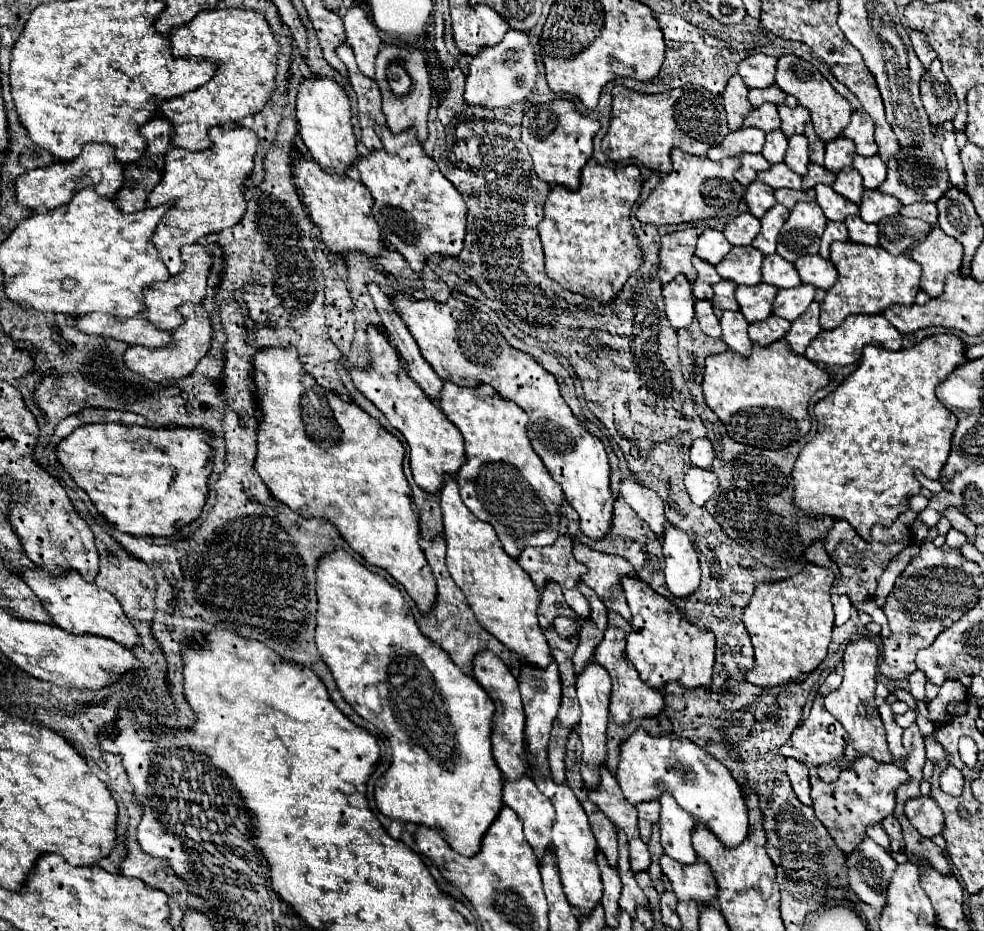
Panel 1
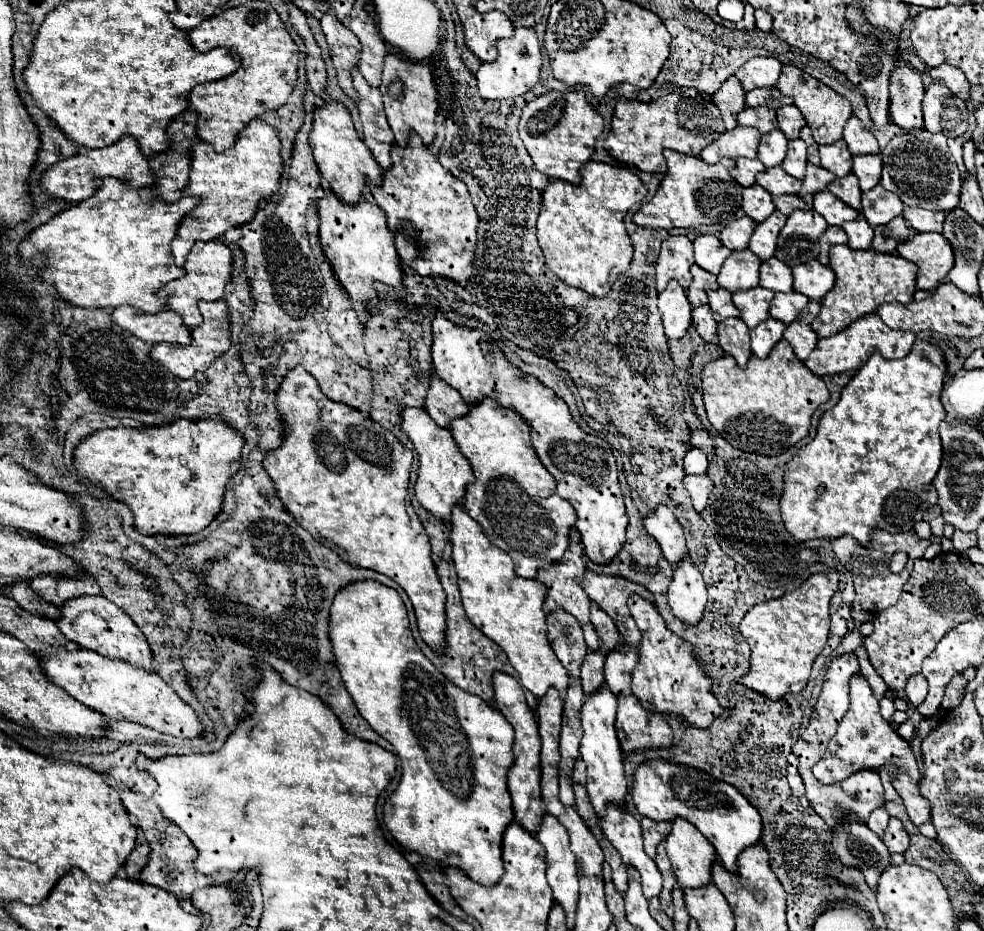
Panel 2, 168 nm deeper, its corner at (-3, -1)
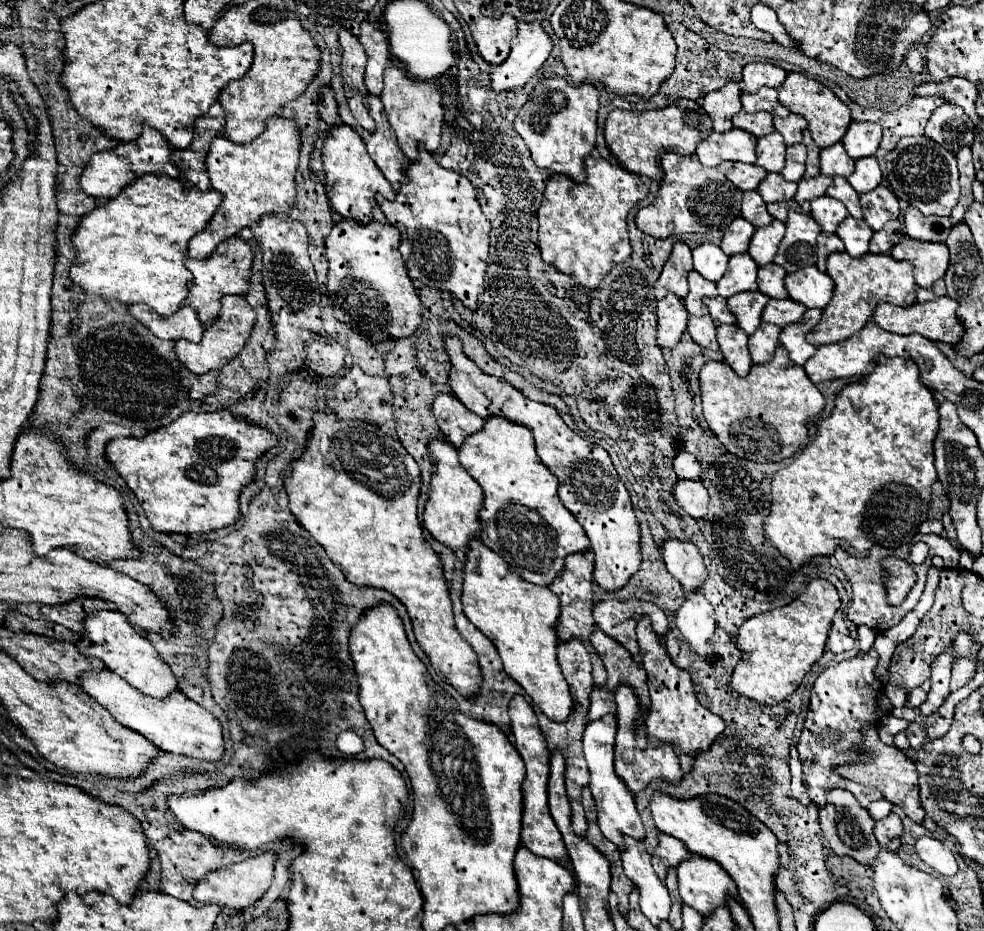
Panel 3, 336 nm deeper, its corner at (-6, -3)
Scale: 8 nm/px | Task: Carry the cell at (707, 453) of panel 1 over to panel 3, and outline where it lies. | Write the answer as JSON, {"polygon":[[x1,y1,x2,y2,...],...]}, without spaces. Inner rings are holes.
{"polygon":[[678,452,674,456,672,466,680,480,698,480,700,478,700,464,698,464,696,456,692,456,690,452]]}

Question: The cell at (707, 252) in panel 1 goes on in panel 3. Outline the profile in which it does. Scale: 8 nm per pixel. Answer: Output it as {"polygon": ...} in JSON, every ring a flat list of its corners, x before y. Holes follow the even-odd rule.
{"polygon":[[716,244,696,246,692,250,692,258,694,258,694,270,710,282,718,282,726,272,728,256]]}

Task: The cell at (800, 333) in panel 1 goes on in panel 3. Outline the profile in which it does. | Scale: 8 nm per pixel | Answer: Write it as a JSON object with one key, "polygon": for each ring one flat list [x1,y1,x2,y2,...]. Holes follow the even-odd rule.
{"polygon":[[806,310,802,320,786,326,780,332,780,344,788,350,790,360,798,366,804,366,806,360,816,352,816,348,806,342,806,334,820,322,820,314,822,310]]}

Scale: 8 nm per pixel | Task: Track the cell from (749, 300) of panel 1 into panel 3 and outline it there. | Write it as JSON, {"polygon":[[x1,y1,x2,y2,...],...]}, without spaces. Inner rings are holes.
{"polygon":[[758,290,756,292,742,292,742,294,728,298,728,310,736,316,738,326,750,336,760,326,760,322,762,322,760,316,762,316,762,310,768,300,770,298,766,298]]}

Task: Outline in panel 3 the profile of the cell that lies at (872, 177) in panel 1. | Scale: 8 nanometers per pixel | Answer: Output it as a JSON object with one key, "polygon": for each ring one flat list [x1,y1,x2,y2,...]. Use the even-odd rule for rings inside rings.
{"polygon":[[874,156,856,160,856,170,854,170,854,172,850,174,850,178,848,178,850,186,852,186,856,192,860,192,860,194,874,190,874,188,880,184,880,180,882,180,882,172,880,172,878,162,876,162]]}

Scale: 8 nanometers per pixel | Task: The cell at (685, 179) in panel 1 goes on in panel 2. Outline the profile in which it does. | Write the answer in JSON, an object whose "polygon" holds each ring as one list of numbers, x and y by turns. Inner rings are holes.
{"polygon":[[663,150,667,160,667,174,661,180,657,194,647,202,633,220,645,228,697,228,711,224,729,224,735,220,735,212,741,208,741,186,731,178,729,164,707,164,701,158,679,154,677,150]]}

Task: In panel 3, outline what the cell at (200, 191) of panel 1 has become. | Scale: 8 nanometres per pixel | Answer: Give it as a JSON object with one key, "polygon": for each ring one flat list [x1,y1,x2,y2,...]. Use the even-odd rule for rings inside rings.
{"polygon":[[272,116,266,132,248,144,234,144,224,136,216,136,206,158,212,188,222,192,224,202,210,224,190,240,188,256,206,258,216,246,236,236,242,228,252,226,264,214,286,214,296,204,296,166,300,154,300,128,294,120]]}

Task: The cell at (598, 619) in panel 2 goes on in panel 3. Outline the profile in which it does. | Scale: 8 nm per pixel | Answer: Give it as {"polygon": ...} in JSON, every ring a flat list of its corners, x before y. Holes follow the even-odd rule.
{"polygon":[[596,630,590,636,590,642,608,670,608,684,604,688,614,692,622,684,620,680,628,680,628,686,640,686,634,690,634,694,640,702,640,710,648,712,650,700,648,700,648,688,646,688,646,672,642,672,642,668,634,664,630,652,626,652,626,648,616,644,616,640,606,636,602,630]]}

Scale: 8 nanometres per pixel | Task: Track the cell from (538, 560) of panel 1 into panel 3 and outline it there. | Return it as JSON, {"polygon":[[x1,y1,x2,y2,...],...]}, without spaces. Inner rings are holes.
{"polygon":[[590,550,586,554,570,554,566,558,564,570,558,574,558,578,548,588,560,596,560,604,562,604,562,614,558,620,558,638,560,640,578,638,578,640,582,640,582,644,586,644,586,650,590,652,590,658,592,658,594,684,602,686,608,680,606,668,604,668,600,656,594,654,594,648,590,644,590,634,594,632,594,624,596,624,592,618,592,606,594,606,594,602,592,602,592,570,594,570,594,558,592,558]]}

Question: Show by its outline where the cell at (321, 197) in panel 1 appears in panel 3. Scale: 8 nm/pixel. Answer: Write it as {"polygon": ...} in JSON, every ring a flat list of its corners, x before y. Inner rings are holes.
{"polygon":[[340,220,326,240,326,286,334,316,372,342,408,338,422,324,422,302,398,252,400,242,400,232,390,224,362,226,352,220]]}

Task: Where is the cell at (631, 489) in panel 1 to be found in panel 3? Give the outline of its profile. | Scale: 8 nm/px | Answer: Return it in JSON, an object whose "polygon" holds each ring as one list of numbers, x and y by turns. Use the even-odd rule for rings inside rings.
{"polygon":[[670,538,662,548,662,558,666,562,666,570,682,584,686,592,702,588,708,568,694,544,684,544,676,538]]}

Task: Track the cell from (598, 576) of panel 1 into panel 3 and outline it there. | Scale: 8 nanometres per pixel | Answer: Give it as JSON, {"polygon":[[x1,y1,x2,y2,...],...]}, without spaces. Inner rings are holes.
{"polygon":[[608,600,608,602,594,604,594,620,596,620,598,628,604,634,608,634,612,640,622,644,632,654,636,664,640,660,640,650,638,650,638,644,636,644,636,624,638,622,632,622,632,620,640,620,644,616,650,618,652,630,660,638,666,638,666,634,668,634,666,614,650,602]]}

